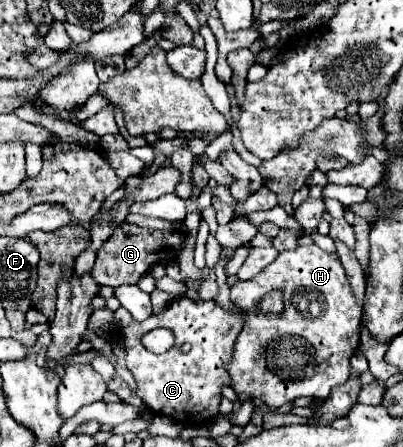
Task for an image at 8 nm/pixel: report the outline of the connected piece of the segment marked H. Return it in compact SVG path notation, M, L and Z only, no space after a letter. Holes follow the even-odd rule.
M313 244L305 248L285 250L277 256L273 264L263 268L251 280L239 280L231 288L231 300L245 312L245 326L235 342L233 360L229 362L233 390L239 394L239 400L259 398L267 406L279 408L281 404L293 402L299 396L327 398L333 386L347 382L351 372L349 358L359 346L363 308L353 294L353 288L337 254L329 254ZM273 290L281 290L281 314L259 310L263 296ZM283 334L303 336L315 346L319 368L313 378L285 386L283 380L277 380L277 376L267 374L265 348L273 338L279 338Z

